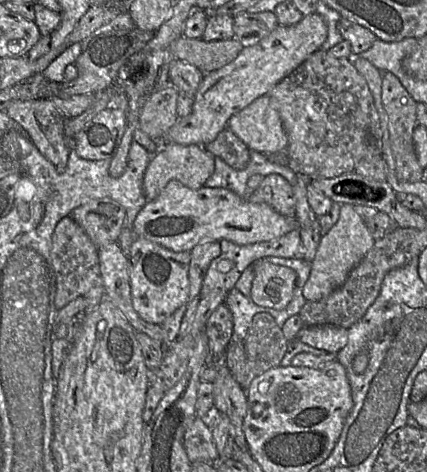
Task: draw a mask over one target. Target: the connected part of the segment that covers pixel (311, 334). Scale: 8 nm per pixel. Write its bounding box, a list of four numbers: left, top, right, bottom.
[296,325,348,353]

